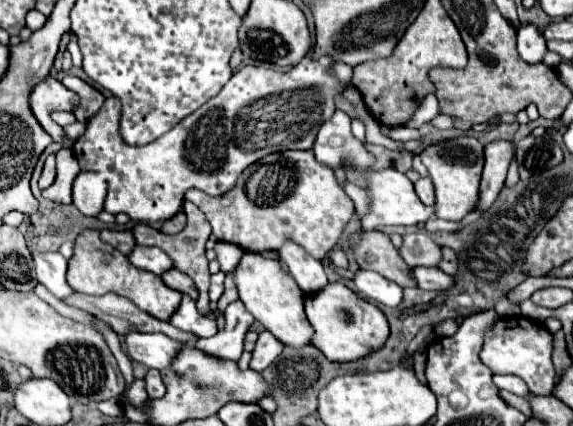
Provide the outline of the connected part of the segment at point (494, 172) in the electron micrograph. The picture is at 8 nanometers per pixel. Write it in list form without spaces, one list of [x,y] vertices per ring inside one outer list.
[[[493,141],[485,147],[485,169],[481,177],[479,201],[475,207],[477,211],[487,211],[501,193],[513,153],[515,145],[509,141]]]

